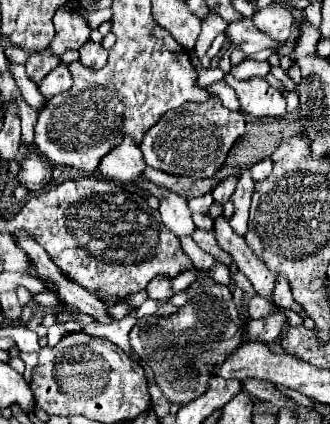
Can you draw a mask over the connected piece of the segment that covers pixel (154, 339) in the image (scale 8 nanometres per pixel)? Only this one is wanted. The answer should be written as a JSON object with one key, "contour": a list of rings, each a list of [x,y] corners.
{"contour":[[[200,278],[186,288],[186,294],[188,304],[180,306],[178,312],[170,316],[144,316],[130,330],[130,346],[150,364],[166,398],[180,406],[206,390],[208,378],[212,376],[210,368],[220,364],[242,342],[242,322],[224,284],[212,278]]]}

